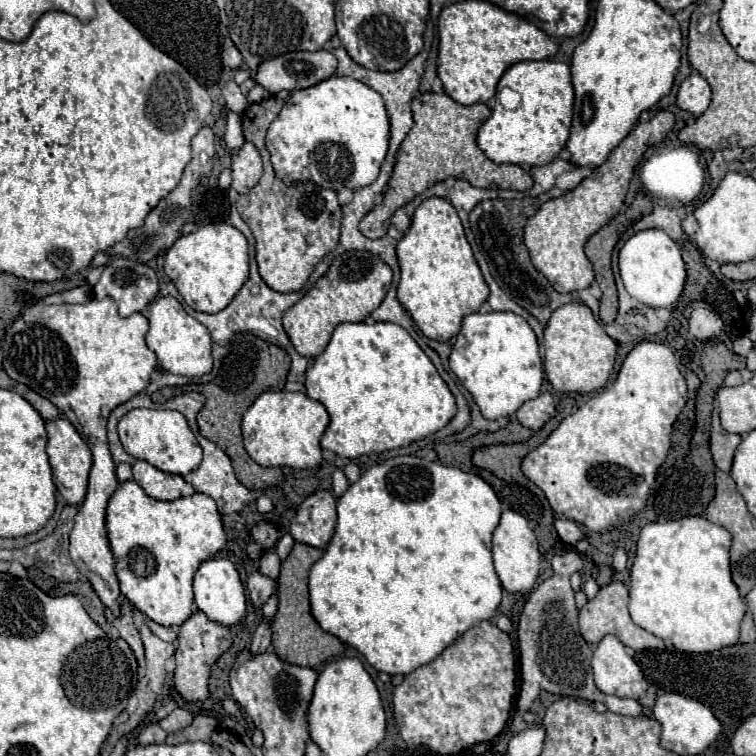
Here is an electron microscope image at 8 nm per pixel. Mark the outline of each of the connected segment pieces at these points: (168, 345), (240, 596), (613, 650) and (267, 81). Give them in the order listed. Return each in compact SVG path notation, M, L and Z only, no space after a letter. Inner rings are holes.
M159 296L149 304L149 332L147 346L157 354L159 364L171 372L181 376L203 376L213 368L211 358L211 338L209 330L191 318L183 306L173 296Z
M209 558L209 560L205 560L195 572L193 590L195 590L197 608L203 610L209 620L219 622L223 626L233 626L245 616L245 610L247 610L245 590L243 590L243 584L239 580L239 574L237 574L235 566L229 560L225 560L225 558Z
M605 636L599 642L593 652L591 668L595 684L603 694L639 700L647 692L647 680L617 636Z
M327 50L317 52L291 52L273 60L261 62L253 80L269 94L281 90L301 90L333 76L337 58Z

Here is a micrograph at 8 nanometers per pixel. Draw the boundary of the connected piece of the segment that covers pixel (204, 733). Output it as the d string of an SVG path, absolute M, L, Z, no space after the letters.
M199 714L193 718L191 726L175 732L175 734L169 734L167 736L167 744L179 744L179 742L195 742L195 740L201 740L201 742L209 742L209 736L211 732L217 728L217 720L213 716L207 716L207 714Z

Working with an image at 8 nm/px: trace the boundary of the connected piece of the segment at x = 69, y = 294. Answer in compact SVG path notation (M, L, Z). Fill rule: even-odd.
M88 285L79 286L63 293L49 295L42 299L44 304L81 304L90 299L91 287Z

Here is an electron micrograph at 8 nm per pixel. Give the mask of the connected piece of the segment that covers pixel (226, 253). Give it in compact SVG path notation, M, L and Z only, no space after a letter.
M217 222L177 238L165 254L165 274L171 278L185 304L199 312L223 310L249 278L249 252L245 236L231 224Z

